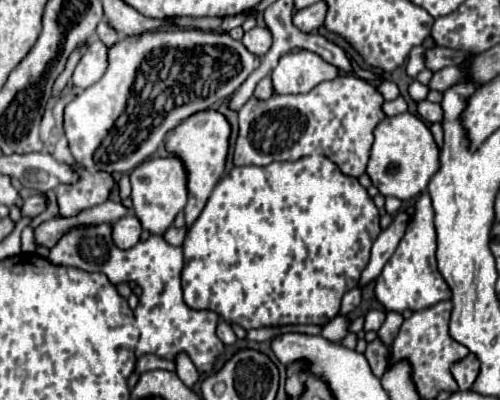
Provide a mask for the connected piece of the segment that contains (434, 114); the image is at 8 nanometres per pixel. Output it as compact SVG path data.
M428 100L418 102L418 114L420 114L426 122L430 122L430 124L442 122L442 118L444 118L444 112L442 112L440 104L432 104L432 102L428 102Z

